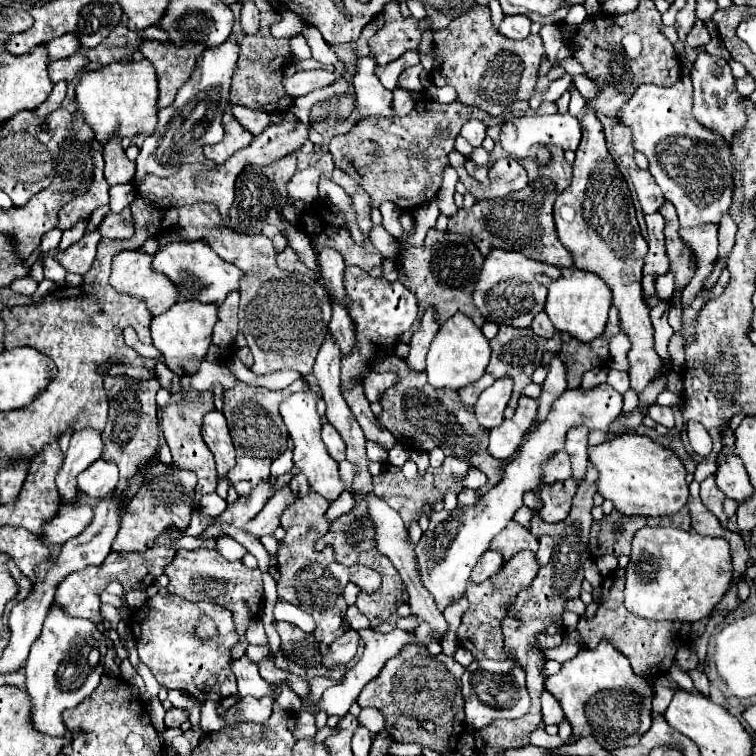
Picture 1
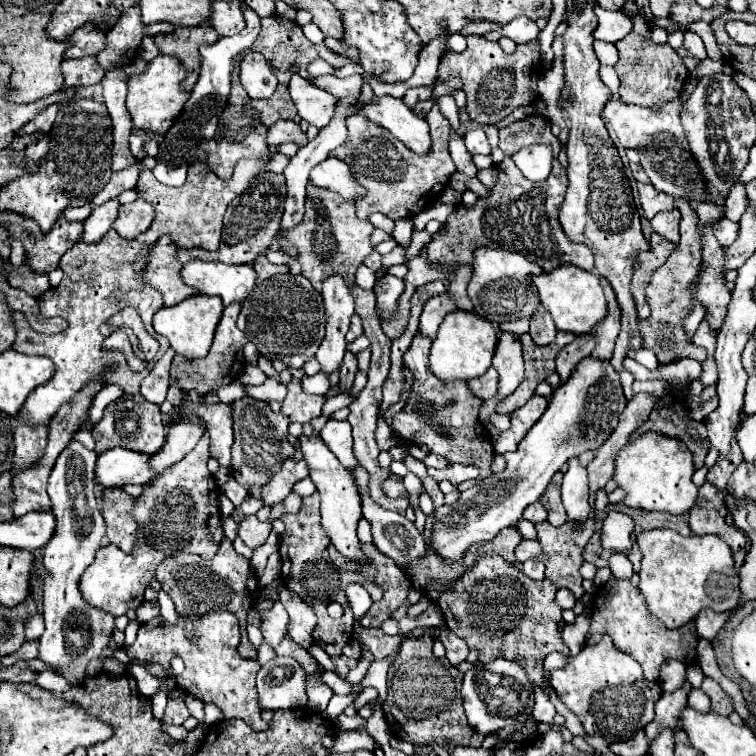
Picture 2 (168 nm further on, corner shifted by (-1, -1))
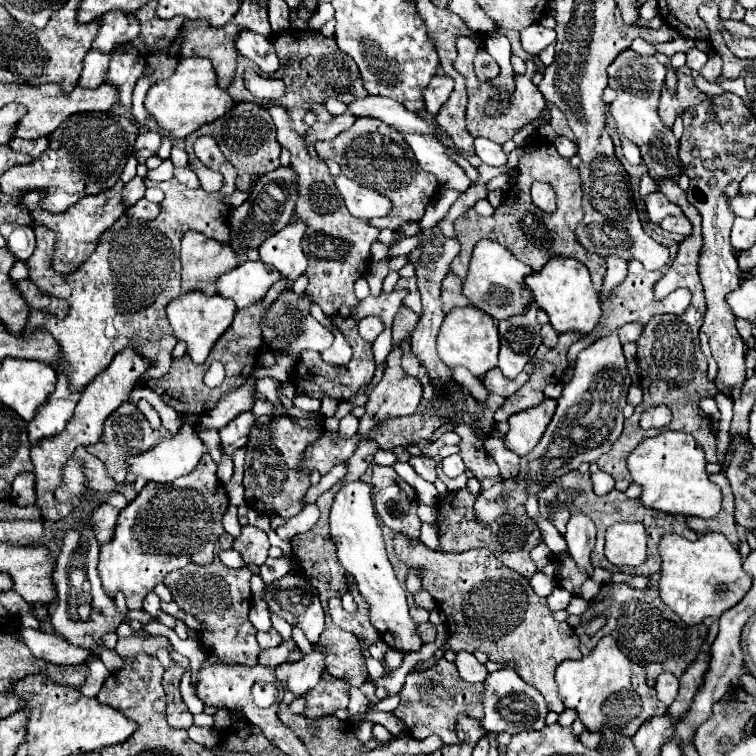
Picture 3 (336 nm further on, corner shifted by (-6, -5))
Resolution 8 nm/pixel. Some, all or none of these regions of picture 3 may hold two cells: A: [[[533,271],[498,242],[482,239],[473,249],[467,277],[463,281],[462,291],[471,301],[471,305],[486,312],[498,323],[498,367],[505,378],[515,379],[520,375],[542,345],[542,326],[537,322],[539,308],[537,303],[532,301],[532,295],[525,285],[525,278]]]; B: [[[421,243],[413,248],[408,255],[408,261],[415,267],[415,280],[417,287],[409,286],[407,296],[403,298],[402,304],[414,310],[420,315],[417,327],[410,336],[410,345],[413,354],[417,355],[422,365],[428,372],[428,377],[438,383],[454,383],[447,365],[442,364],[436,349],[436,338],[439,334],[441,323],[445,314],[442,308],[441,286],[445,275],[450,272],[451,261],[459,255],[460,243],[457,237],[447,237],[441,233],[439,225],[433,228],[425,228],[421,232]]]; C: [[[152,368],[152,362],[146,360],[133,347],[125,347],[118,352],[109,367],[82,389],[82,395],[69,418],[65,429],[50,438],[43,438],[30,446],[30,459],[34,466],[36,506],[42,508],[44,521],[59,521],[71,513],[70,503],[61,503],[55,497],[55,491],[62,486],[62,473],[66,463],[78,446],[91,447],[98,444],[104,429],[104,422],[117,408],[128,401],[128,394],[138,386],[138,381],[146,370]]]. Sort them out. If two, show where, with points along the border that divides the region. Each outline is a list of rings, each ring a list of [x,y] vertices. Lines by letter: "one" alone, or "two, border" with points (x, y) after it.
A: two, border (531, 300), (523, 312), (510, 315), (497, 322)
B: two, border (416, 287), (421, 303), (420, 314)
C: one

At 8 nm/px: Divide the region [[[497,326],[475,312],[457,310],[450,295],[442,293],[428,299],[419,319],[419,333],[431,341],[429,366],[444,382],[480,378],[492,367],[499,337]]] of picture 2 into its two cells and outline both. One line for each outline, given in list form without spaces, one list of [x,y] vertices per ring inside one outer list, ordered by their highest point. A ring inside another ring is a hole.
[[[442,293],[428,299],[419,319],[420,335],[429,338],[430,341],[434,341],[444,318],[450,312],[456,311],[456,309],[455,302],[452,301],[447,293]]]
[[[456,309],[447,314],[429,350],[429,366],[434,376],[444,382],[480,378],[492,367],[499,340],[496,327],[475,312]]]

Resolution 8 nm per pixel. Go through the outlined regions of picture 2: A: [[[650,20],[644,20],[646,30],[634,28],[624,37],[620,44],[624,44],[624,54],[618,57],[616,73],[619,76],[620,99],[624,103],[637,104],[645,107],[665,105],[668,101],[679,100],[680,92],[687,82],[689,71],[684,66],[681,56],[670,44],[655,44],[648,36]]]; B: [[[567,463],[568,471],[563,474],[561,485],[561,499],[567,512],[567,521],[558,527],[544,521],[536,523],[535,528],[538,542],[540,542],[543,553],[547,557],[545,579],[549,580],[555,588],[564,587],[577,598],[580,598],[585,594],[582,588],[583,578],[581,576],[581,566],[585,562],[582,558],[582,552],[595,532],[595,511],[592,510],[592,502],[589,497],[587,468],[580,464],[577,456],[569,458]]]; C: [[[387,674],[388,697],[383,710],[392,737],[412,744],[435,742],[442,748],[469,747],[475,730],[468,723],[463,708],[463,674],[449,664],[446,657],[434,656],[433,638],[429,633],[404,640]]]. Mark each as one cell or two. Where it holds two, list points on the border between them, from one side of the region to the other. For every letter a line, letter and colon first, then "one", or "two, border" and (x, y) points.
A: one
B: two, border (592, 510), (587, 518), (578, 524), (567, 521)
C: one

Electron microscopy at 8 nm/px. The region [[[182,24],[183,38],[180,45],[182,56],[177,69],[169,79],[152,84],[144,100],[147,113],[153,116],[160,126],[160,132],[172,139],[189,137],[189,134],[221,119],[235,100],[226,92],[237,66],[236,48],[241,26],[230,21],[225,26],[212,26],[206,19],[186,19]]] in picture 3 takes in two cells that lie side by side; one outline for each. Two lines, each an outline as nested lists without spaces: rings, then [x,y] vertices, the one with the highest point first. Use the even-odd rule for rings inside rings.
[[[186,19],[182,24],[183,38],[180,45],[182,57],[206,57],[213,63],[217,83],[222,89],[229,88],[237,66],[236,48],[241,26],[230,21],[225,26],[212,26],[206,19]]]
[[[182,57],[177,69],[169,79],[152,84],[144,100],[147,113],[153,116],[160,126],[160,132],[172,139],[189,137],[189,134],[221,119],[235,100],[218,86],[213,63],[206,57]]]

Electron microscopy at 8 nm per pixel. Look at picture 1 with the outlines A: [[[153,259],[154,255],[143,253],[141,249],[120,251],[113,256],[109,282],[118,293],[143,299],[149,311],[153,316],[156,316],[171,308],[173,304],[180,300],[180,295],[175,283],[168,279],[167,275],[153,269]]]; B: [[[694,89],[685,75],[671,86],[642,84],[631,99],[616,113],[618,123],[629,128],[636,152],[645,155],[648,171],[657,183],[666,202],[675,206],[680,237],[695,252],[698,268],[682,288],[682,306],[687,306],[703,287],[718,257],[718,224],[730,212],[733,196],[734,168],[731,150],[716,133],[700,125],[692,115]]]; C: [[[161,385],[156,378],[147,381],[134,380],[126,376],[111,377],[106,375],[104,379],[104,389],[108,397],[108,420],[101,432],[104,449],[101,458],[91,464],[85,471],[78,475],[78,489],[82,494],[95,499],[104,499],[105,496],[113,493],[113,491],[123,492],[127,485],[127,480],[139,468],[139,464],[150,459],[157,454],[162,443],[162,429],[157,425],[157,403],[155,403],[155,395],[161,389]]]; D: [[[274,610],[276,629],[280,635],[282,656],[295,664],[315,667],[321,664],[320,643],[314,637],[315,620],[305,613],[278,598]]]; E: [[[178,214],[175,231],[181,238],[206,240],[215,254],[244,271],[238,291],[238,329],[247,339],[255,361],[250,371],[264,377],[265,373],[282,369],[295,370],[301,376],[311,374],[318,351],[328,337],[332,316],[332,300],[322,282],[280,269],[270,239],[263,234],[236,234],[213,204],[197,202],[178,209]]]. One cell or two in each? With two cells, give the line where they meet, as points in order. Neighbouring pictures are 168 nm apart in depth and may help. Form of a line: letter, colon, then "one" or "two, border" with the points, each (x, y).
A: one
B: two, border (717, 224), (715, 222), (708, 222), (680, 230)
C: two, border (101, 458), (111, 460), (118, 469), (119, 478), (116, 489)
D: two, border (277, 622), (291, 622), (308, 634), (313, 634)
E: one

